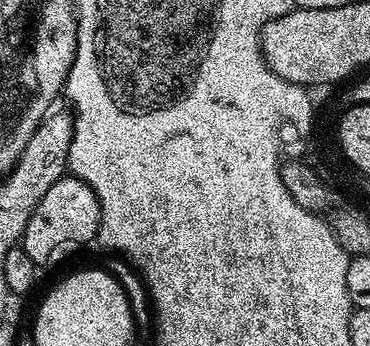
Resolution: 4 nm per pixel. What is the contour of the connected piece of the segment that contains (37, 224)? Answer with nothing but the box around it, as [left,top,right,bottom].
[23,177,101,265]

